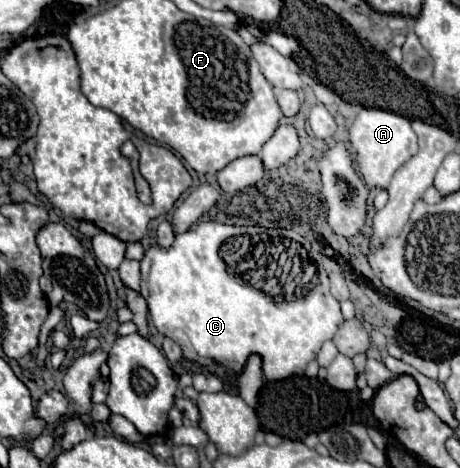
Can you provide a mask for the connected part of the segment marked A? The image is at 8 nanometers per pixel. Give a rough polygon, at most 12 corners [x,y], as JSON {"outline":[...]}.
{"outline":[[362,109],[350,125],[368,187],[386,189],[418,149],[410,119]]}

